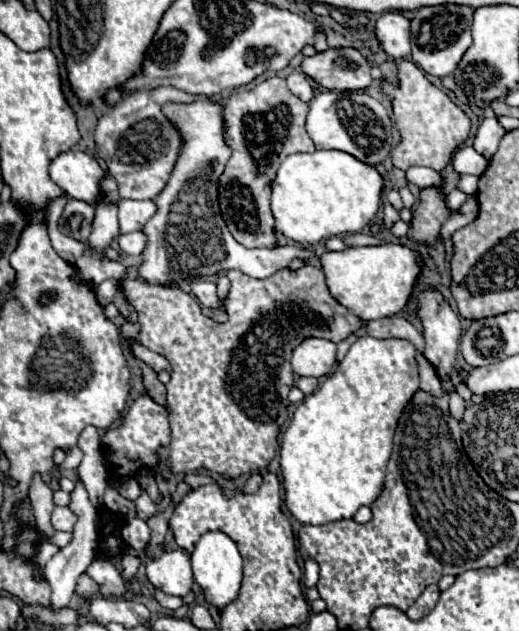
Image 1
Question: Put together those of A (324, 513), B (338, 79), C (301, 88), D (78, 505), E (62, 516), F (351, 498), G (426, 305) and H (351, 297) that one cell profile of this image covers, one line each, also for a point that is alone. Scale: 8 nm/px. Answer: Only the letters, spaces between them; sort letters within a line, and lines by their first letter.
A F
B
C
D
E
G
H

